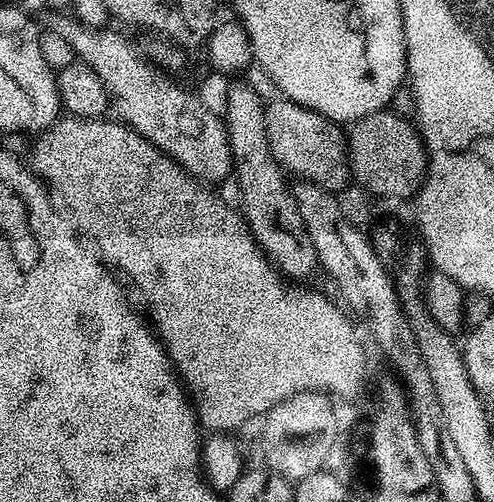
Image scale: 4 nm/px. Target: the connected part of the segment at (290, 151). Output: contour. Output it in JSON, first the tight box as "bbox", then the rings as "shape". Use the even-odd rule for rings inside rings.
{"bbox":[266,97,351,192],"shape":[[[279,97],[277,101],[266,102],[266,131],[272,156],[283,171],[331,192],[339,192],[351,185],[348,138],[343,127],[312,108],[291,102],[289,98]]]}

